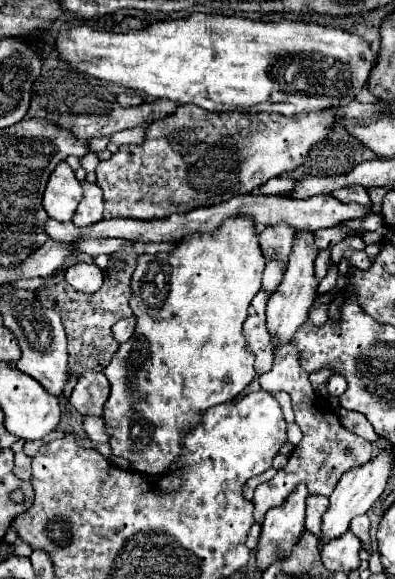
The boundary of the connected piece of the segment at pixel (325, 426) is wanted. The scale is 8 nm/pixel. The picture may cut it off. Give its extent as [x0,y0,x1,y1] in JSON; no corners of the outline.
[253,344,373,522]

